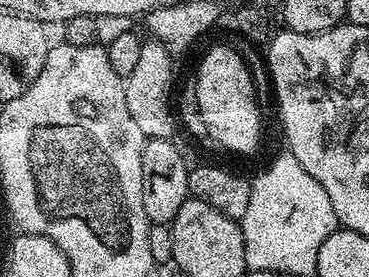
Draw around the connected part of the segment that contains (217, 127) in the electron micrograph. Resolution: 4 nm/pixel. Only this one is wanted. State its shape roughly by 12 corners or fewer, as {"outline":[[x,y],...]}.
{"outline":[[230,45],[193,81],[207,138],[253,153],[265,114],[246,60]]}

